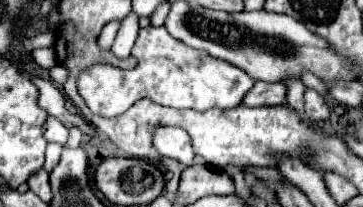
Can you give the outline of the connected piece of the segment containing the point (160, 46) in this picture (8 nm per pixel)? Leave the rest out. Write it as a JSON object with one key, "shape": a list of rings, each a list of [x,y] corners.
{"shape":[[[165,26],[141,28],[131,56],[137,58],[137,65],[131,70],[95,64],[79,74],[79,94],[93,114],[105,118],[119,116],[143,98],[173,108],[227,110],[239,106],[241,98],[251,90],[255,82],[247,76],[247,72],[239,70],[237,66],[219,58],[211,58],[207,52],[193,50],[181,40],[175,40],[173,36],[169,36]]]}

